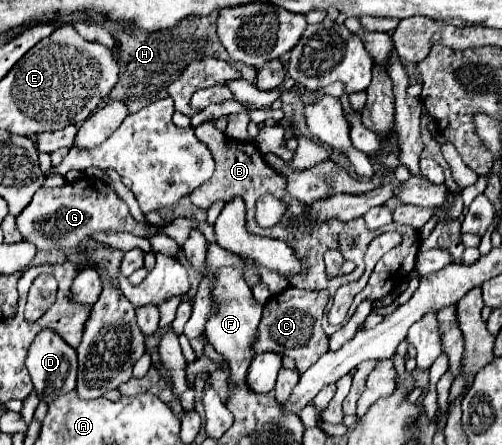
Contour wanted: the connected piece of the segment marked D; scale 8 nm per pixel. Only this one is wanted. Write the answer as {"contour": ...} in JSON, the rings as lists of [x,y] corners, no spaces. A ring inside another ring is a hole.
{"contour":[[[42,330],[34,342],[28,348],[28,356],[26,356],[26,368],[32,376],[32,384],[34,390],[38,394],[38,398],[46,404],[54,402],[58,396],[68,394],[76,388],[76,374],[78,374],[78,360],[76,360],[76,350],[70,348],[58,334],[54,334],[52,330]]]}

